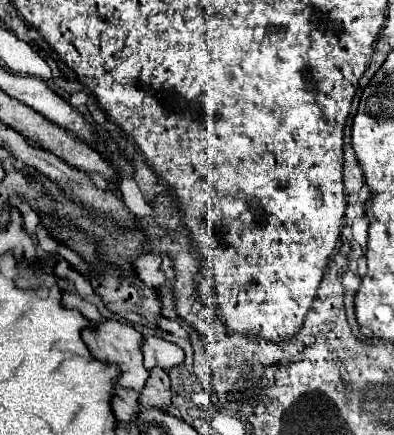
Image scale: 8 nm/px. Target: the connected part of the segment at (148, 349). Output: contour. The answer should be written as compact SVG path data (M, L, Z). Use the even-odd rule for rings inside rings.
M144 336L142 354L144 354L144 366L148 370L152 370L154 366L168 370L184 360L184 350L160 336Z

